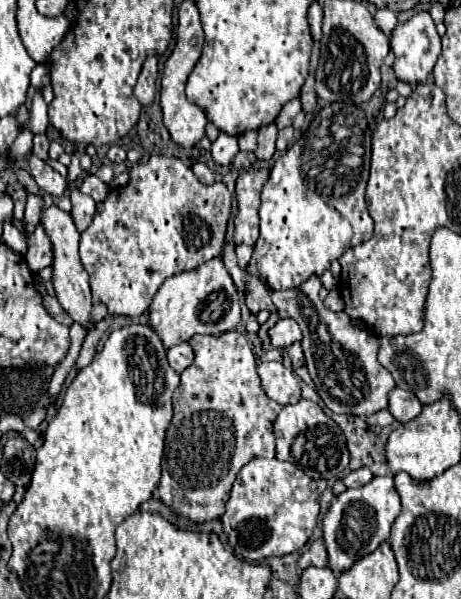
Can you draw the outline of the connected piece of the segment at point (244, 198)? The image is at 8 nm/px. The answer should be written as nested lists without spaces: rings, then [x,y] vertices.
[[[249,169],[237,177],[239,211],[235,217],[235,243],[253,247],[259,237],[259,197],[267,177],[269,169]]]

